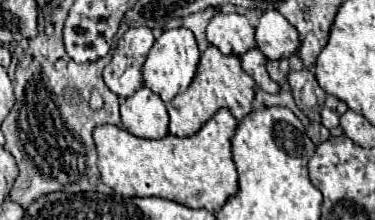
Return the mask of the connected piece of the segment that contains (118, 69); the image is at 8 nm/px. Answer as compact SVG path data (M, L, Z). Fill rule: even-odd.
M148 26L128 28L118 40L112 60L104 68L104 82L116 96L128 98L142 88L142 64L152 44L154 36Z

